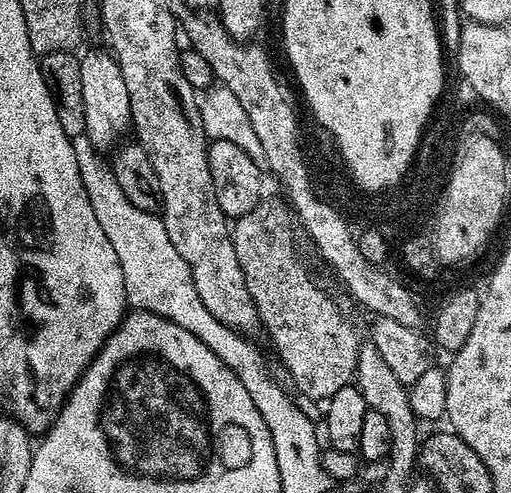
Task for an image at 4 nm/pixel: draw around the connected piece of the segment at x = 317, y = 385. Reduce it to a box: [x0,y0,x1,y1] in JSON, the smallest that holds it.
[233,202,360,402]

